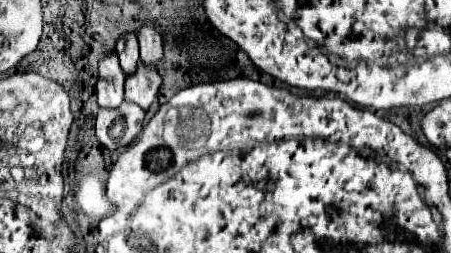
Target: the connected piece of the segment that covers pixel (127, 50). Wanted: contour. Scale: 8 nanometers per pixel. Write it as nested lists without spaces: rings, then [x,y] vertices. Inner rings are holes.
[[[127,33],[125,37],[121,37],[117,41],[117,49],[115,49],[119,61],[121,61],[121,69],[123,73],[129,77],[135,73],[137,65],[139,65],[139,43],[137,43],[137,35],[135,33]]]

